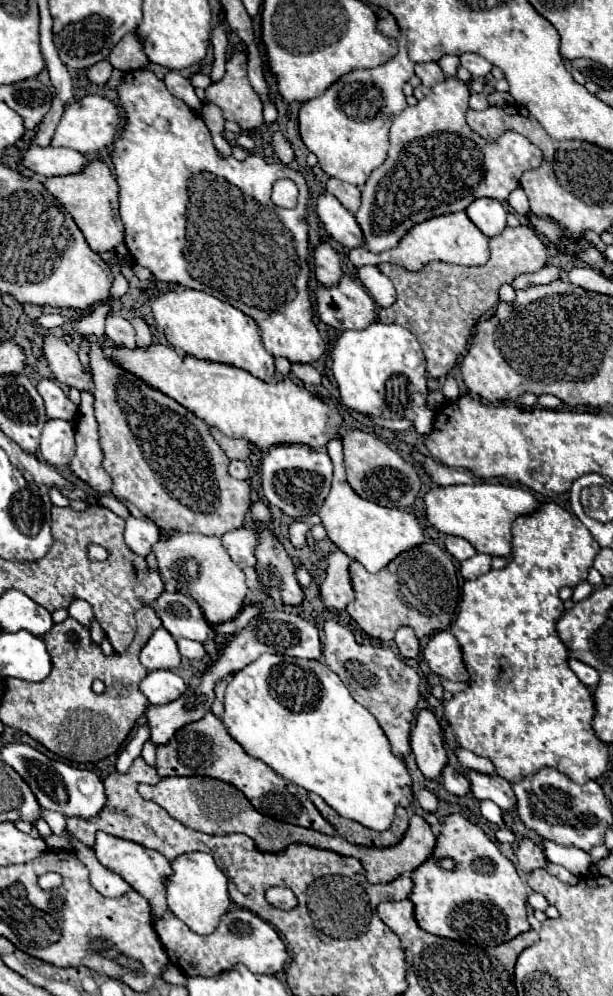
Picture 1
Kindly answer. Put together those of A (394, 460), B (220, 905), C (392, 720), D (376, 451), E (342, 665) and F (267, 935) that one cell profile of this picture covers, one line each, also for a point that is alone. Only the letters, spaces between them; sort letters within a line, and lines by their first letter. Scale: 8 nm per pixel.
A D
B
C E
F

